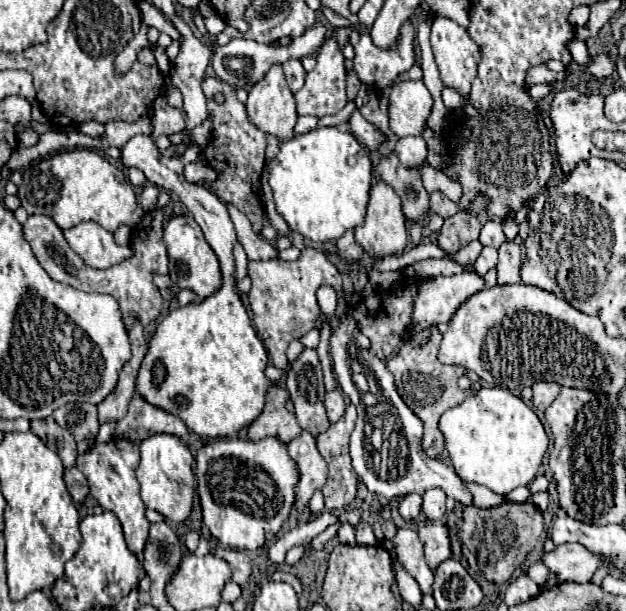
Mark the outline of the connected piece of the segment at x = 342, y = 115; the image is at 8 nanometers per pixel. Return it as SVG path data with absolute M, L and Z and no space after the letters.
M348 101L346 107L344 107L342 111L338 111L336 115L326 115L326 117L322 117L322 119L320 119L320 125L322 125L322 127L326 127L326 125L336 125L336 127L338 127L338 125L344 125L356 109L358 109L356 103L354 103L354 101Z

